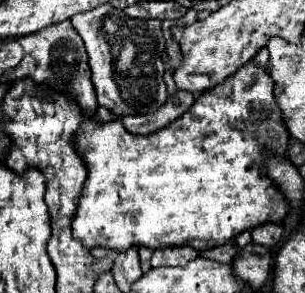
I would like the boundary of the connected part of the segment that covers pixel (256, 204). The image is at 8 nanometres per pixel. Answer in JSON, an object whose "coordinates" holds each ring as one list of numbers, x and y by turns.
{"coordinates":[[60,22,40,30,36,34,28,34,20,38,24,48,24,58,20,62,18,78,32,78,36,84,44,84,48,76,48,84,60,92,60,78,68,78,68,94,78,102,82,110,82,124,74,136,74,148,80,154,88,178,84,182,82,194,78,198,76,214,72,218,72,234,80,240,88,250,94,246,110,248,116,252,128,250,130,246,146,246,150,250,166,248,166,246,192,246,198,252,210,250,214,246,222,246,244,230,254,230,266,222,282,222,288,214,288,204,278,192,278,188,266,176,262,164,262,148,276,150,278,154,286,154,288,146,288,130,282,124,282,114,278,108,276,114,276,98,272,92,272,78,268,68,268,50,262,48,246,66,242,66,236,74,226,78,224,84,218,84,196,98,190,110,180,116,176,122,170,122,166,128,148,134,136,136,130,134,122,122,98,122,94,118,98,102,94,94,94,84,90,78,88,54,84,50,82,38,74,32,72,24]]}

